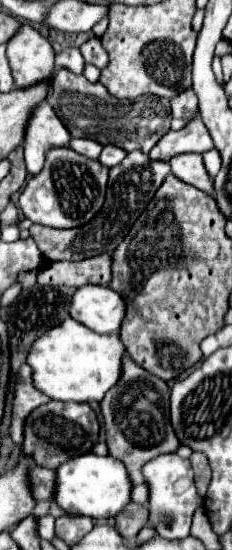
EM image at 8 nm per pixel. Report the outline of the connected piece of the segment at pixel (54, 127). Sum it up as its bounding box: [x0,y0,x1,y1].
[24,102,70,174]

